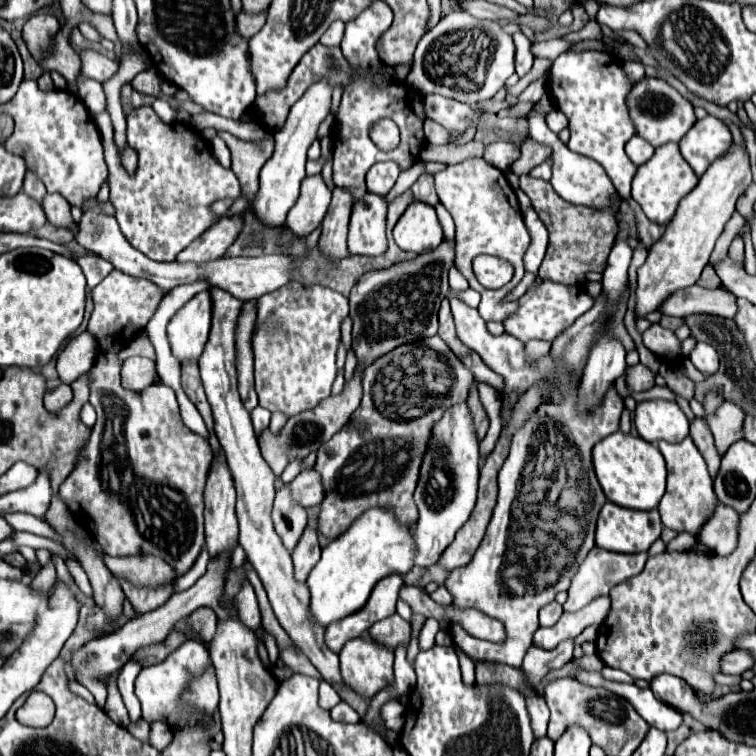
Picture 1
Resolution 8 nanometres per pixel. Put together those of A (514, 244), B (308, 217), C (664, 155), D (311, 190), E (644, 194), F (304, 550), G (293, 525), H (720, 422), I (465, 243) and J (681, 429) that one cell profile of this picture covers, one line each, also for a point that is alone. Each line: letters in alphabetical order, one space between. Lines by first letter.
A I
B D
C E
F
G
H
J

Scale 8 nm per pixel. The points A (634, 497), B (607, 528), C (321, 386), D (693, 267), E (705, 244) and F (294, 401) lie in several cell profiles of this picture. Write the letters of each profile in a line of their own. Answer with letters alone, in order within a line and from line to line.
A
B
C F
D E

